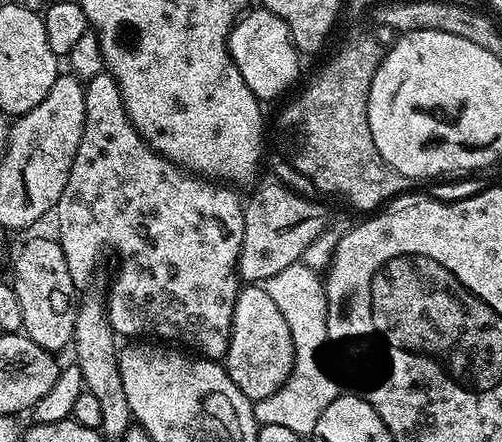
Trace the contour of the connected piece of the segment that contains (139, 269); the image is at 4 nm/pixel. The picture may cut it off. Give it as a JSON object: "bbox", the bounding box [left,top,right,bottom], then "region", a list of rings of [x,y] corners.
{"bbox":[55,73,245,360],"region":[[[102,73],[91,77],[85,83],[83,137],[79,141],[79,153],[75,153],[75,161],[71,165],[71,177],[67,177],[63,197],[59,197],[55,208],[55,216],[57,215],[55,238],[63,249],[63,257],[67,257],[67,269],[71,272],[71,281],[79,289],[85,289],[93,279],[93,270],[97,267],[97,255],[93,251],[99,250],[100,247],[114,247],[117,250],[117,259],[121,264],[117,267],[117,276],[113,279],[113,288],[109,291],[109,299],[107,298],[107,314],[114,335],[118,337],[126,335],[125,339],[129,341],[160,341],[165,345],[176,345],[178,348],[188,349],[202,359],[224,360],[229,348],[231,317],[235,313],[235,301],[239,290],[237,262],[243,245],[243,225],[245,224],[243,199],[233,191],[236,190],[232,186],[222,185],[217,181],[202,181],[186,173],[182,168],[176,167],[171,160],[165,159],[159,152],[152,151],[144,137],[137,132],[135,125],[129,120],[129,114],[123,105],[121,90],[112,75]]]}

